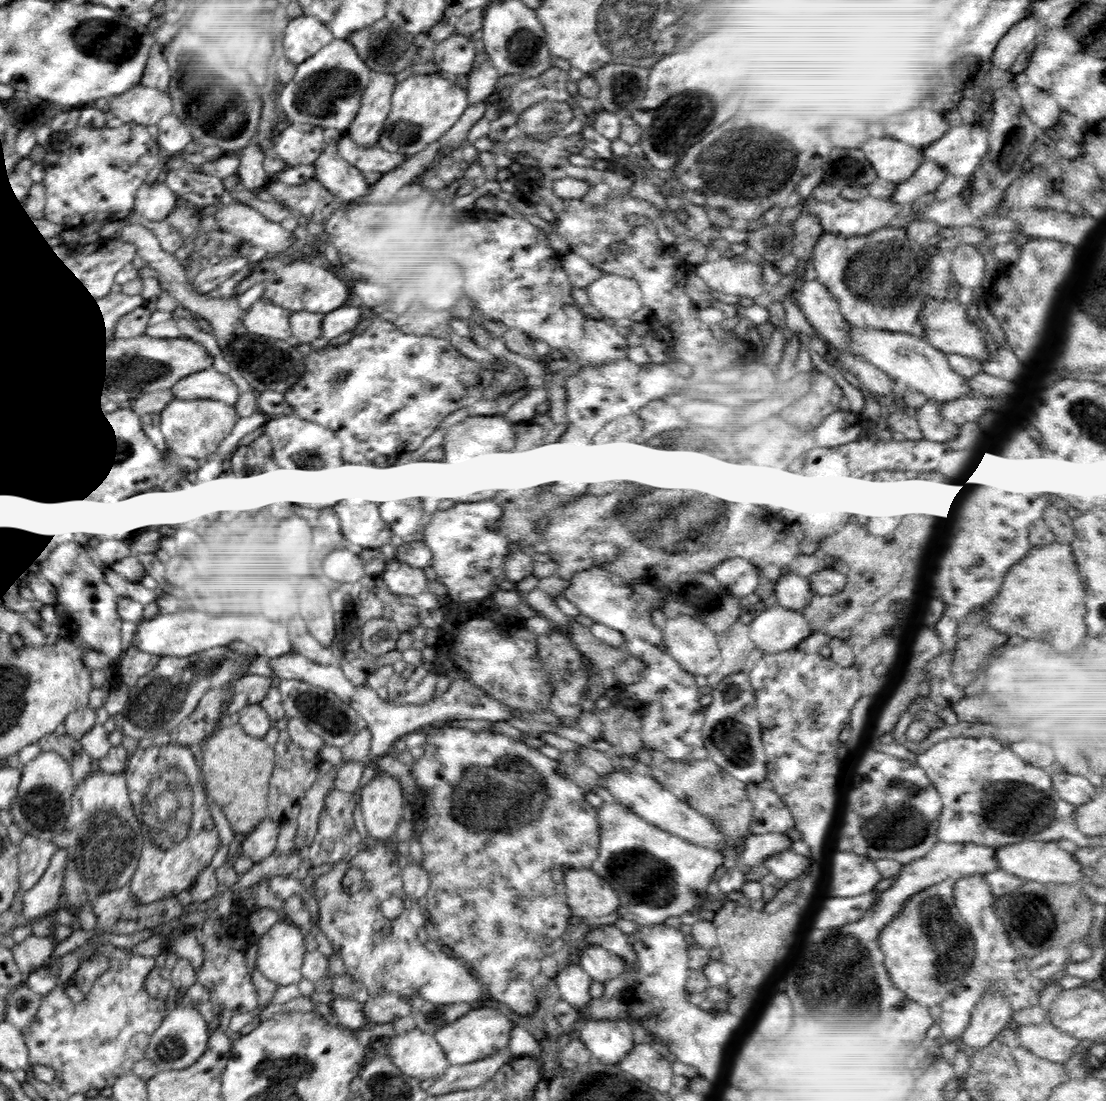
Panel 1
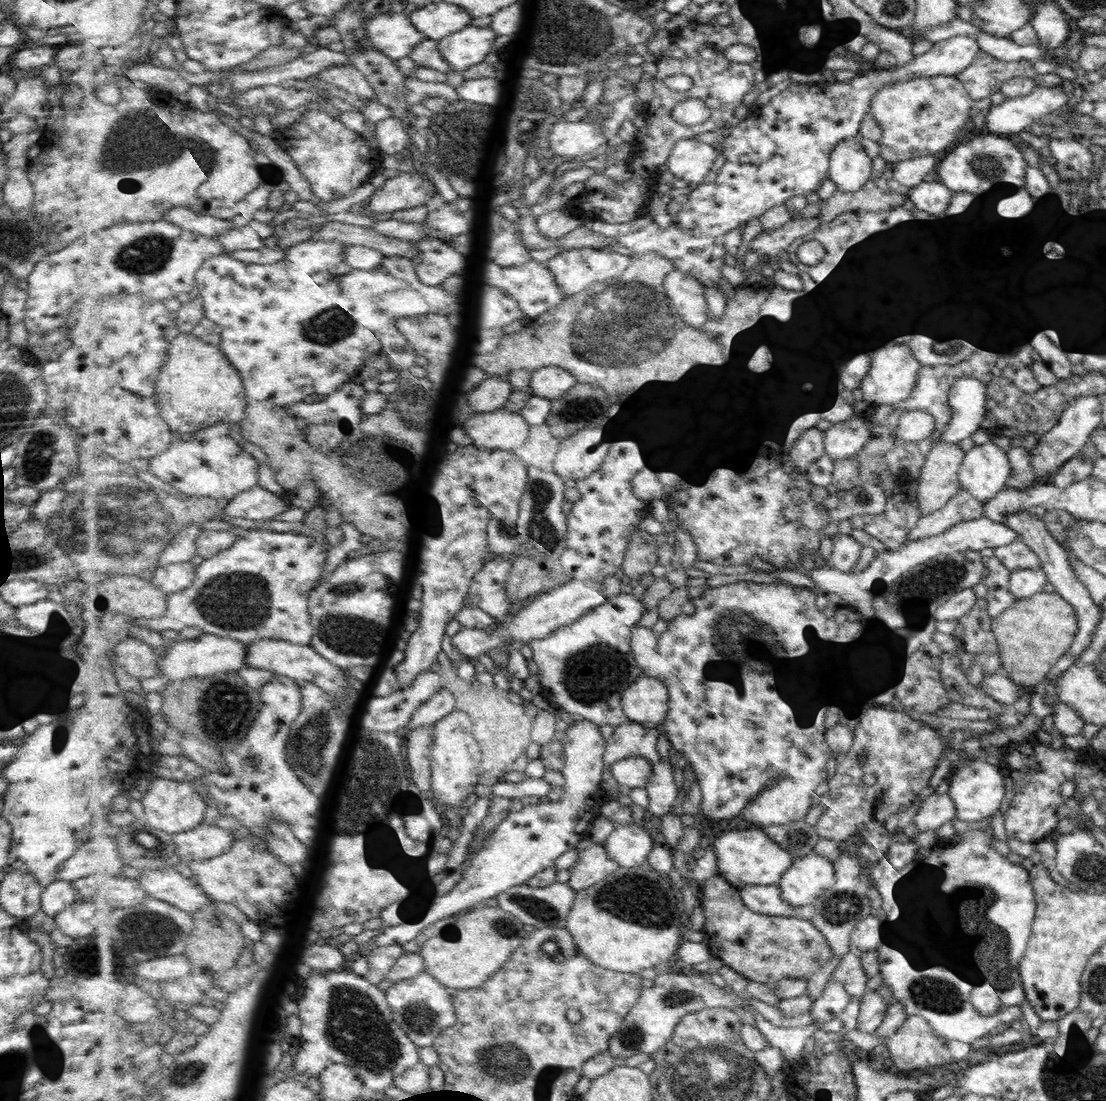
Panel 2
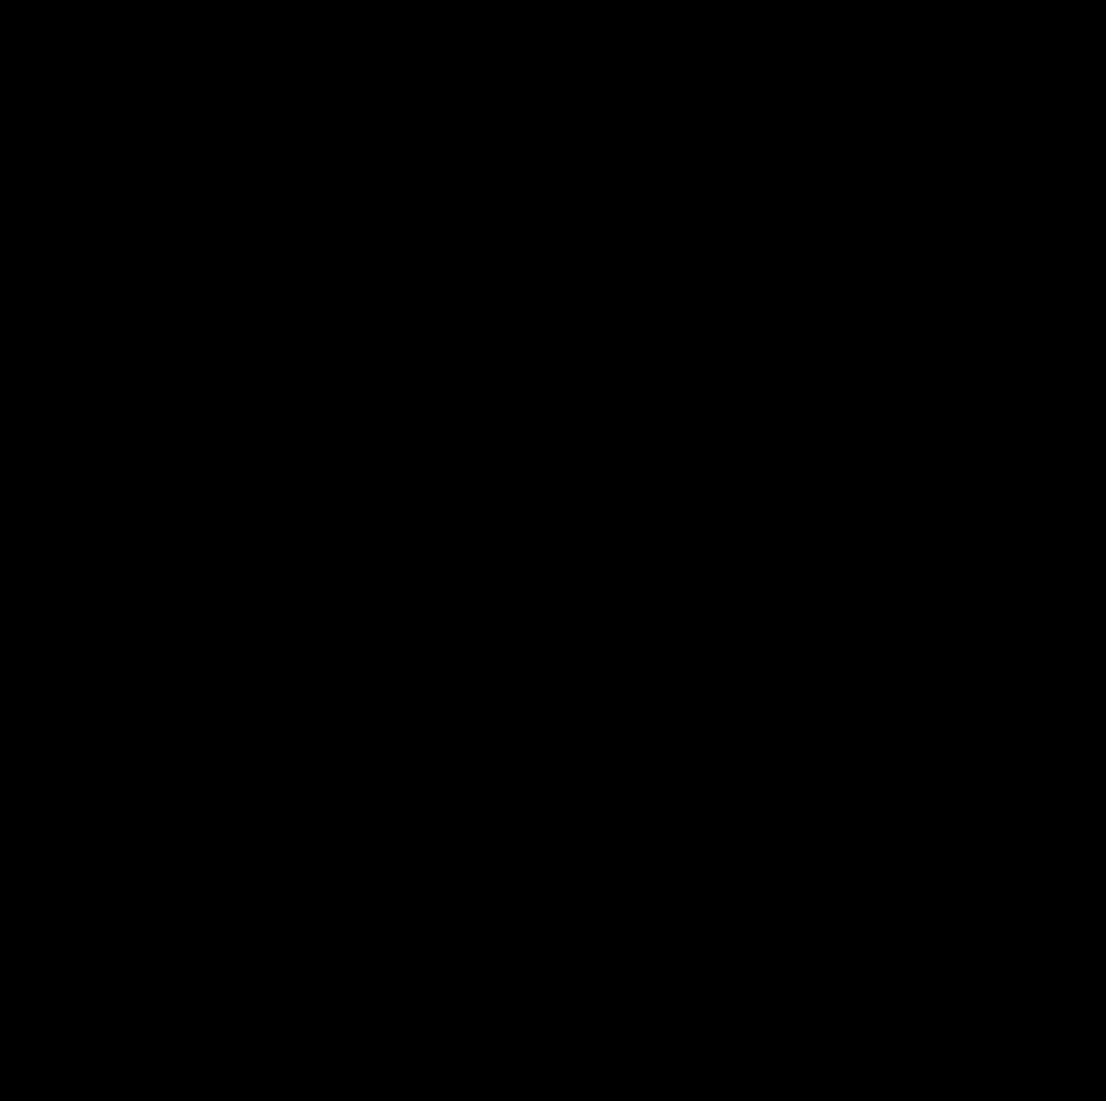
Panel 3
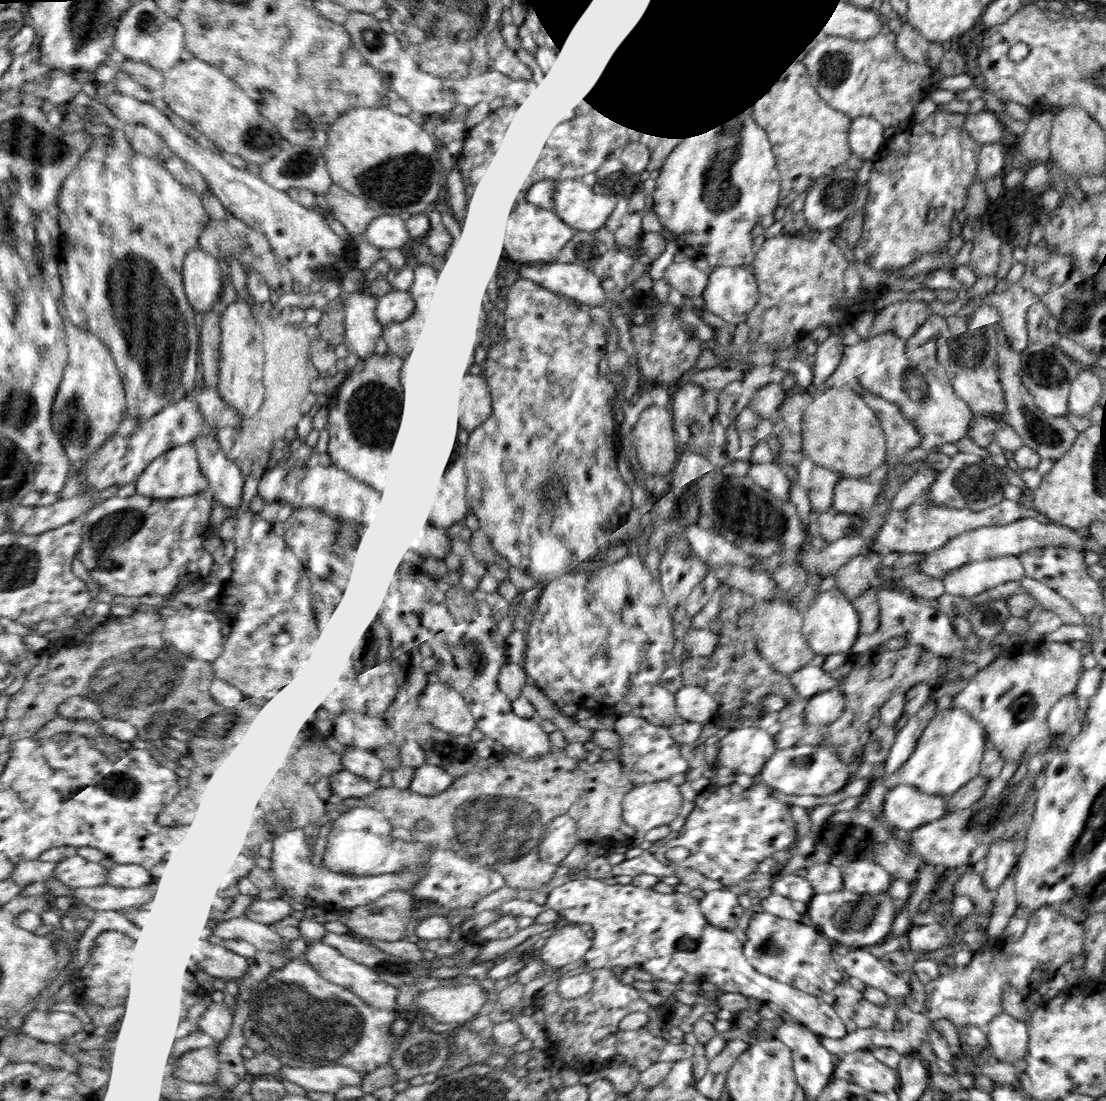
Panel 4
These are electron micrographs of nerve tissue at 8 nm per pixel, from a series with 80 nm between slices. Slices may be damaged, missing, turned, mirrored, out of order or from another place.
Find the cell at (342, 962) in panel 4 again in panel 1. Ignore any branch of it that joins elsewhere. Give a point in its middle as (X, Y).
(823, 310)

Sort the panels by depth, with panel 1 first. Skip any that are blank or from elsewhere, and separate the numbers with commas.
1, 2, 4

